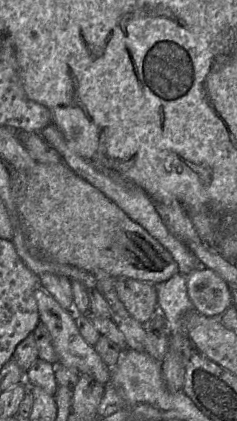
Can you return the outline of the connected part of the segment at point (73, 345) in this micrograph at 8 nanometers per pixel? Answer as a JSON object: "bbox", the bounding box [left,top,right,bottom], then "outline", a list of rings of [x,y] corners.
{"bbox":[34,287,113,385],"outline":[[[41,287],[35,290],[34,296],[38,306],[40,322],[47,327],[51,336],[52,346],[58,359],[57,365],[75,369],[80,375],[90,375],[104,385],[109,384],[111,382],[113,369],[103,362],[94,350],[94,347],[89,345],[82,337],[75,324],[74,315],[64,310],[52,296]]]}

